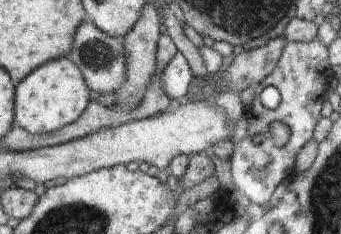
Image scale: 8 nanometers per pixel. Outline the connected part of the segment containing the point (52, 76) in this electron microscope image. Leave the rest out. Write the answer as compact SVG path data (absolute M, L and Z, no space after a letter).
M68 56L48 61L16 85L16 122L26 132L45 134L74 122L90 102L84 75Z

